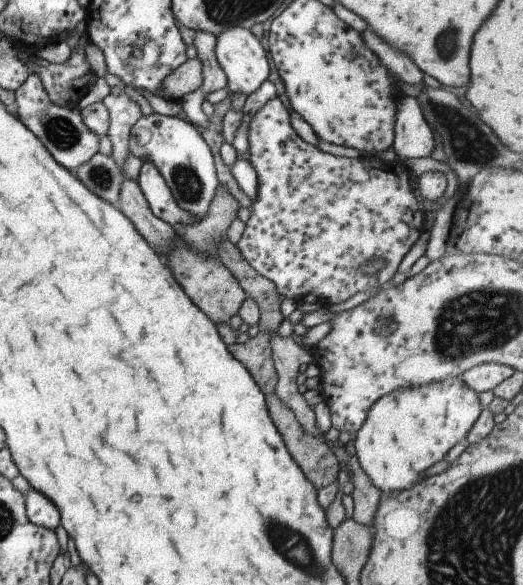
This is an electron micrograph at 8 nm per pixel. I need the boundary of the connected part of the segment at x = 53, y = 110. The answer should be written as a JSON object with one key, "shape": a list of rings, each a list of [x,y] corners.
{"shape":[[[31,72],[25,83],[16,91],[16,104],[23,123],[39,137],[39,141],[49,149],[49,153],[55,157],[55,161],[61,163],[63,167],[67,167],[69,171],[76,172],[93,155],[99,153],[101,138],[83,123],[81,110],[77,107],[57,107],[49,99],[47,91],[43,89],[42,81],[37,73]]]}

